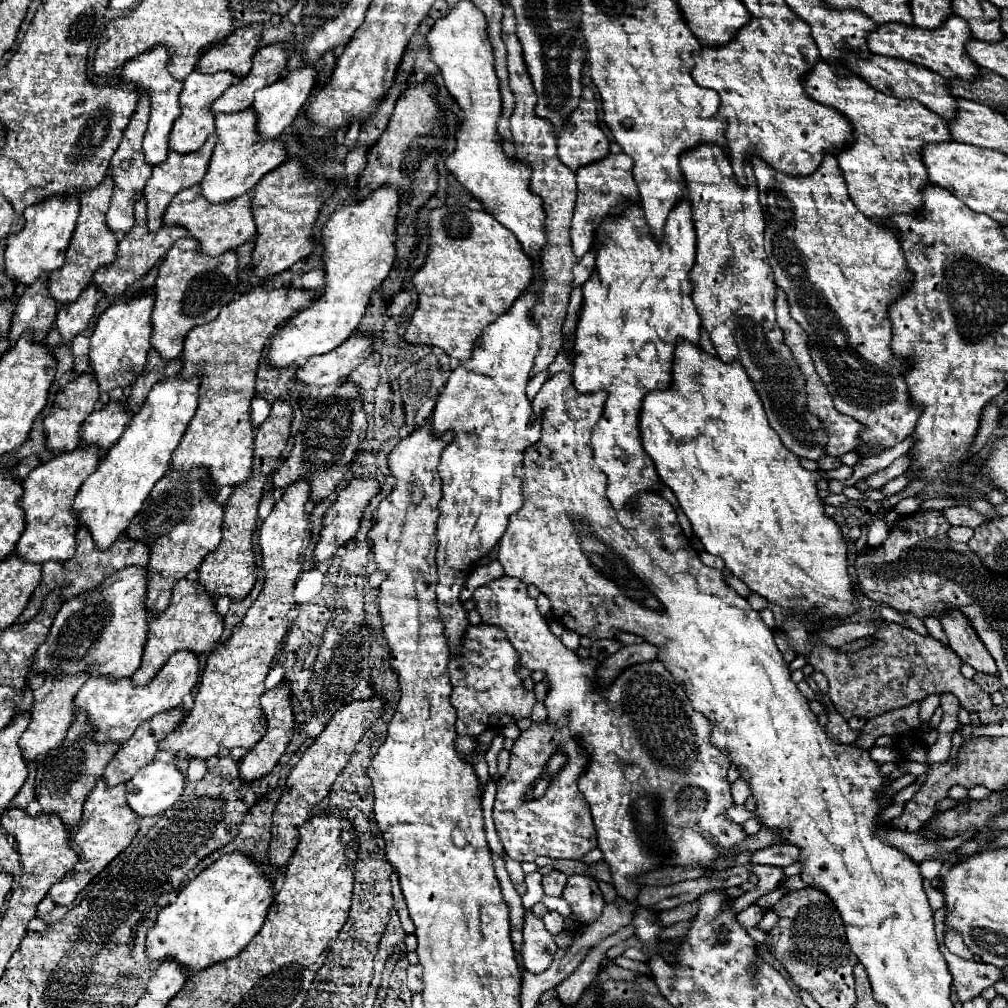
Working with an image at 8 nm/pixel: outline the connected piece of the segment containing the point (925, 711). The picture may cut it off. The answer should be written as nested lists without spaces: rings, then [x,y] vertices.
[[[929,696],[921,702],[921,722],[923,724],[931,724],[931,716],[937,706],[939,706],[939,696]]]

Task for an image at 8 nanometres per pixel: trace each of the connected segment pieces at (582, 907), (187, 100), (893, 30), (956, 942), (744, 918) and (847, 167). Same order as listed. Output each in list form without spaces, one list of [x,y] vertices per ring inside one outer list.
[[[569,876],[563,898],[569,902],[573,916],[585,926],[593,924],[605,906],[597,882],[589,876]]]
[[[193,70],[187,80],[183,82],[183,90],[179,94],[179,104],[181,104],[181,116],[175,120],[173,130],[169,134],[169,150],[179,152],[179,154],[189,154],[195,152],[203,146],[209,134],[215,130],[215,116],[211,112],[211,104],[225,92],[227,86],[233,84],[233,76],[229,72],[217,72],[217,74],[201,74]]]
[[[947,16],[943,20],[943,24],[935,30],[923,30],[919,26],[907,26],[907,24],[883,24],[877,26],[877,30],[869,32],[867,36],[867,46],[873,54],[881,54],[881,56],[897,56],[897,58],[905,58],[911,60],[913,64],[925,66],[937,74],[941,74],[943,78],[947,76],[959,76],[963,80],[971,80],[971,76],[979,74],[979,66],[969,60],[967,52],[965,52],[965,42],[971,38],[971,30],[967,20],[963,20],[961,16]]]
[[[947,930],[947,934],[945,934],[945,946],[949,948],[949,952],[953,952],[959,958],[965,958],[965,960],[971,960],[973,958],[973,952],[965,946],[963,938],[959,936],[959,932]]]
[[[751,904],[751,906],[745,908],[743,912],[739,912],[737,920],[739,920],[741,926],[745,926],[745,928],[753,928],[753,926],[757,926],[757,924],[761,922],[763,914],[765,914],[765,908],[761,908],[761,906],[757,906],[757,904]]]
[[[819,60],[815,68],[801,78],[801,84],[815,102],[847,116],[853,128],[853,142],[841,146],[835,156],[859,210],[889,228],[893,228],[889,222],[891,214],[915,212],[923,202],[921,188],[929,182],[921,160],[921,148],[927,142],[951,140],[947,122],[919,104],[919,100],[895,100],[895,96],[871,88],[857,74],[837,74],[827,60]]]

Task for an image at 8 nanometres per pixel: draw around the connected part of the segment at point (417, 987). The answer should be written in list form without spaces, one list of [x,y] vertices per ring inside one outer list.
[[[409,964],[407,966],[407,988],[415,994],[423,990],[423,976],[421,976],[421,966],[419,964]]]

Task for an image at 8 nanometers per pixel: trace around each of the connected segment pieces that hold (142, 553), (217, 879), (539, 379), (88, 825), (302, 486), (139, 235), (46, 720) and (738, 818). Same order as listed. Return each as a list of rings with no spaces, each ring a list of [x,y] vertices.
[[[79,528],[77,530],[77,550],[75,556],[67,562],[45,562],[43,564],[43,578],[41,584],[35,588],[33,598],[29,600],[25,612],[21,614],[19,622],[31,620],[33,614],[37,614],[41,610],[43,598],[53,592],[55,588],[61,588],[61,602],[67,602],[75,596],[79,596],[81,592],[89,592],[95,590],[105,578],[113,576],[117,570],[127,568],[127,566],[147,566],[147,548],[143,548],[143,544],[135,544],[135,540],[127,540],[125,534],[119,536],[119,540],[115,540],[115,544],[107,550],[107,552],[99,552],[91,540],[91,534],[87,532],[87,528]]]
[[[225,854],[191,880],[179,892],[175,904],[159,912],[155,926],[147,934],[147,960],[173,960],[187,976],[193,976],[221,960],[233,958],[261,930],[271,900],[273,888],[253,860],[243,854]]]
[[[543,370],[539,374],[535,374],[531,380],[529,380],[529,386],[527,386],[527,396],[535,396],[539,392],[539,388],[543,386],[543,382],[549,378],[549,370]]]
[[[103,780],[97,782],[97,786],[89,792],[85,804],[83,804],[83,818],[81,822],[69,832],[69,844],[71,848],[79,854],[79,862],[75,864],[75,868],[71,872],[67,872],[63,876],[61,882],[53,884],[49,890],[49,898],[57,904],[57,906],[69,906],[75,896],[119,854],[123,852],[133,836],[137,834],[139,822],[135,818],[135,814],[131,812],[131,808],[127,808],[127,800],[125,800],[125,784],[119,784],[115,788],[105,788]]]
[[[299,480],[283,492],[283,498],[263,520],[257,532],[257,544],[263,554],[261,568],[265,572],[263,590],[247,610],[239,628],[233,630],[231,638],[209,654],[191,712],[173,732],[169,732],[169,736],[159,742],[159,750],[173,752],[175,756],[207,760],[233,748],[251,750],[265,734],[267,724],[261,714],[259,696],[265,692],[265,676],[271,670],[271,662],[277,656],[277,646],[285,636],[285,616],[296,606],[293,588],[301,572],[301,556],[311,540],[309,518],[305,516],[307,502],[307,482]]]
[[[139,198],[135,202],[135,226],[131,228],[129,234],[125,234],[121,240],[119,240],[119,250],[117,250],[117,258],[115,262],[111,264],[111,268],[101,268],[99,272],[95,272],[93,276],[93,284],[97,290],[101,290],[101,294],[105,298],[119,298],[121,294],[127,292],[127,288],[135,282],[139,282],[165,254],[167,250],[175,244],[177,238],[181,236],[189,236],[185,232],[185,228],[179,228],[179,226],[173,226],[173,228],[159,228],[159,232],[155,234],[149,234],[147,232],[147,218],[145,218],[145,204],[143,204],[143,198]]]
[[[49,676],[27,678],[27,686],[35,698],[31,706],[31,722],[19,740],[19,748],[27,762],[35,762],[41,756],[47,756],[51,750],[59,748],[69,724],[75,718],[75,712],[71,712],[71,700],[75,698],[75,692],[79,692],[79,688],[85,684],[85,680],[87,676],[67,676],[67,680],[51,680]]]
[[[741,804],[741,806],[737,806],[737,808],[728,810],[727,818],[733,820],[733,822],[739,822],[739,824],[743,824],[743,822],[747,822],[747,820],[761,820],[759,814],[757,814],[755,810],[745,808],[745,804]]]

